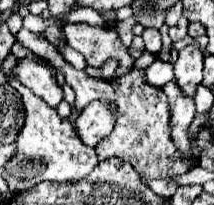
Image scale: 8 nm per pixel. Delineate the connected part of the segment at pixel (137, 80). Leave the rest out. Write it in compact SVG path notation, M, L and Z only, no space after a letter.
M22 28L16 34L16 40L24 48L28 48L34 56L46 60L52 68L62 70L62 74L66 76L66 84L76 92L74 108L78 112L82 112L92 100L104 100L104 102L108 100L118 106L118 120L116 120L112 134L106 136L104 140L100 140L94 148L100 160L116 156L124 162L130 162L144 180L170 178L174 174L184 174L194 166L194 164L190 164L190 160L182 158L180 152L176 150L176 146L172 144L170 126L168 126L168 118L170 118L168 100L160 88L154 88L144 82L144 70L132 70L130 74L116 78L116 80L100 80L100 78L88 76L86 72L76 70L70 62L64 60L60 50L54 44L50 44L42 34L34 34L34 32Z

